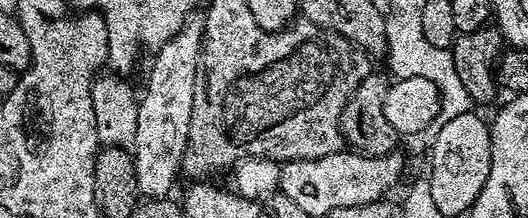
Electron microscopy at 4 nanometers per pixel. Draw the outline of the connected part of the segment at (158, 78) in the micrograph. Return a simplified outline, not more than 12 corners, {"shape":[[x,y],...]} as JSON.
{"shape":[[203,22],[154,51],[138,99],[136,191],[178,175],[192,119]]}

